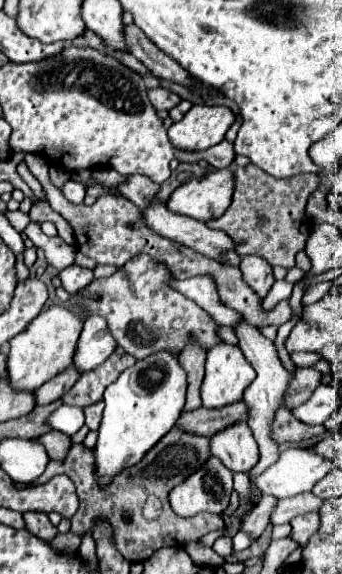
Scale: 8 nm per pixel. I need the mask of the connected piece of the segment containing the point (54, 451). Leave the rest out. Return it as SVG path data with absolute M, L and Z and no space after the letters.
M55 430L43 434L41 438L35 438L35 442L41 442L45 446L51 460L63 460L73 446L71 438L65 438L65 434L57 434Z

